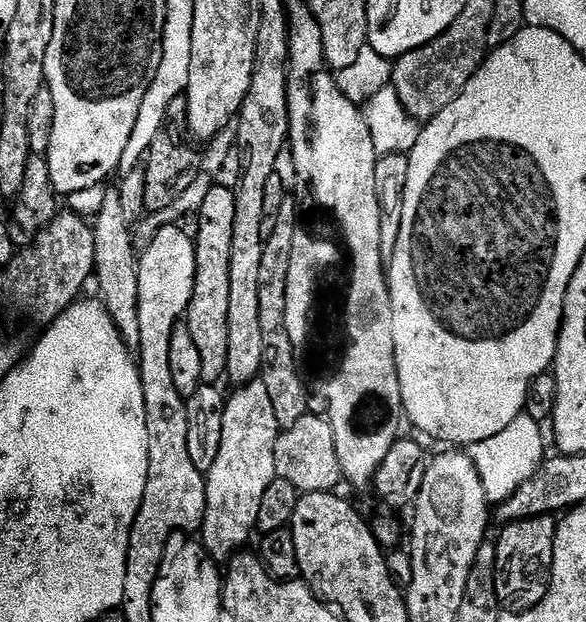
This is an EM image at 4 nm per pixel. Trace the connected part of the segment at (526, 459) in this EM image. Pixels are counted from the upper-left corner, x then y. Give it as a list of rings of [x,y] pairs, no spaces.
[[[522,413],[497,435],[468,446],[467,454],[481,477],[488,502],[496,505],[513,495],[522,483],[533,477],[543,464],[547,451],[540,425],[529,413]]]

